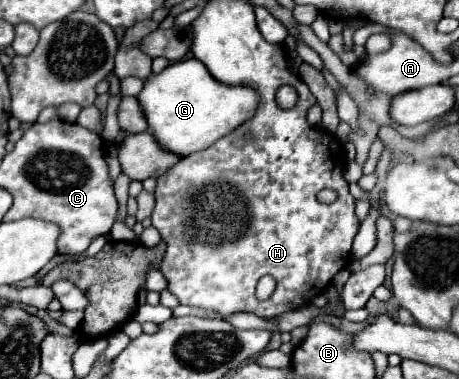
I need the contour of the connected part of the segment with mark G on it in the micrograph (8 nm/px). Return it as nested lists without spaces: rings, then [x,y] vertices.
[[[186,59],[168,65],[162,73],[150,75],[138,95],[150,123],[150,131],[168,151],[184,157],[214,145],[220,137],[232,133],[244,121],[252,119],[260,97],[254,89],[242,85],[224,85],[216,81],[198,59]]]

